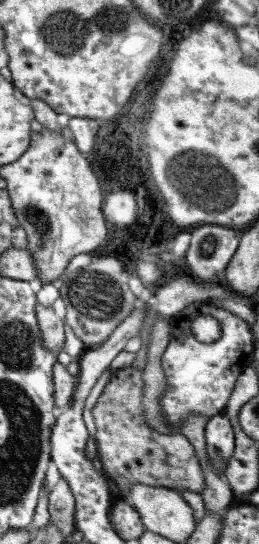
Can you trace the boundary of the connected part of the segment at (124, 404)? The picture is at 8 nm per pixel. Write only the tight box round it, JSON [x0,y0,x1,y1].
[90,366,204,496]

